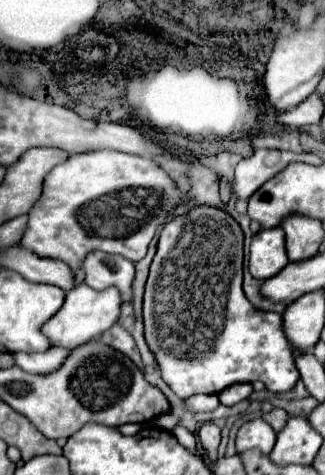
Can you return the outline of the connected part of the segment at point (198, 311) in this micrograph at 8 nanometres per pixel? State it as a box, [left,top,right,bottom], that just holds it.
[144,204,300,400]

